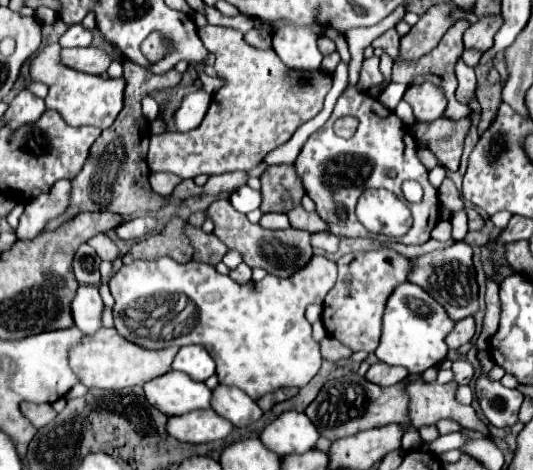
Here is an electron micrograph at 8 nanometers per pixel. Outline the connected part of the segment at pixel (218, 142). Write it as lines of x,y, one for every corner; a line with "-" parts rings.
204,25
204,27
198,27
198,37
204,43
204,47
210,53
214,53
216,75
226,79
226,87
214,95
210,109
204,121
200,123
200,127
186,133
168,131
168,133
149,138
148,167
151,172
174,173
182,179
192,179
202,173
216,175
216,173
228,173
236,169
250,171
262,163
266,153
284,145
302,123
306,123
308,119
320,113
324,105
324,97
332,87
332,77
326,75
324,71
288,69
272,49
260,51
256,47
248,47
238,29

